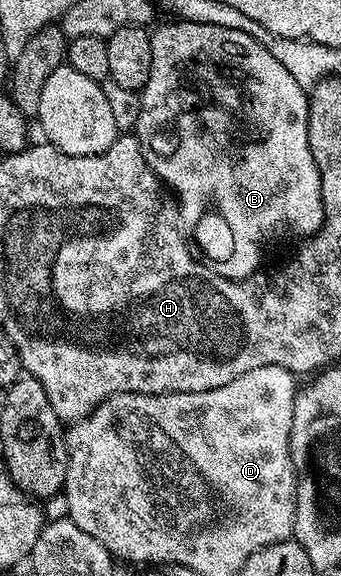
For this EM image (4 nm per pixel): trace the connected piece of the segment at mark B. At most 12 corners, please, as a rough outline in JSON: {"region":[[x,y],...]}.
{"region":[[151,30],[134,135],[219,277],[320,230],[309,94],[262,43]]}

